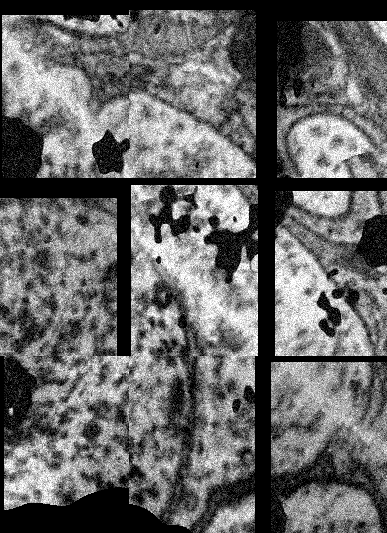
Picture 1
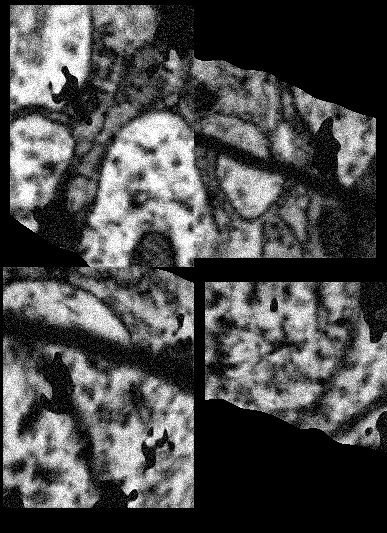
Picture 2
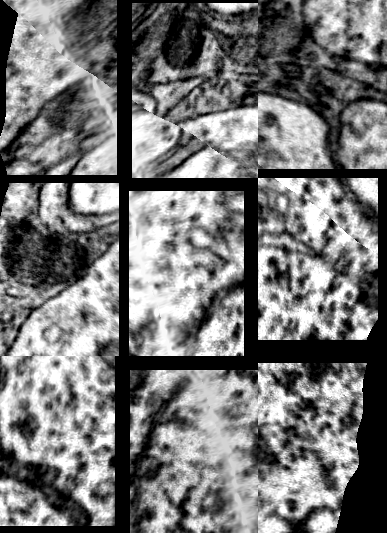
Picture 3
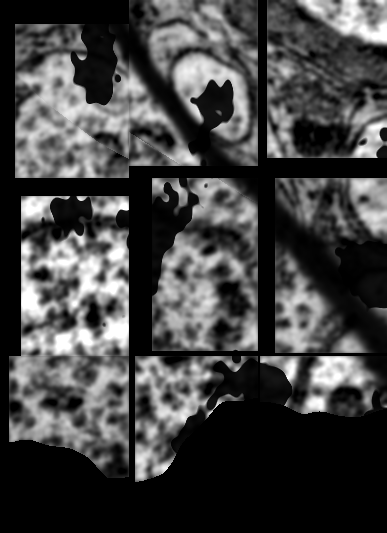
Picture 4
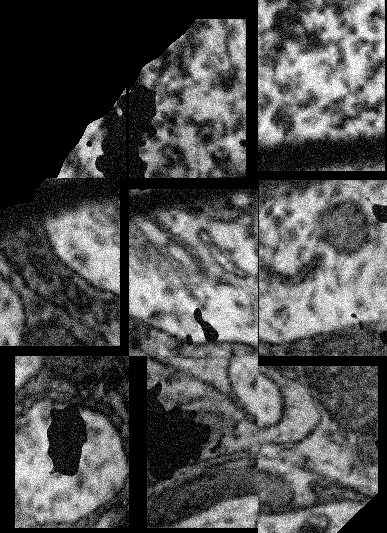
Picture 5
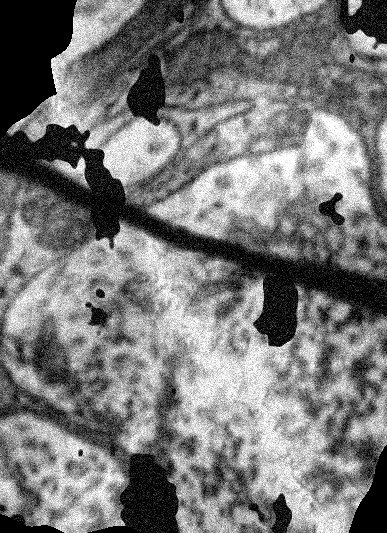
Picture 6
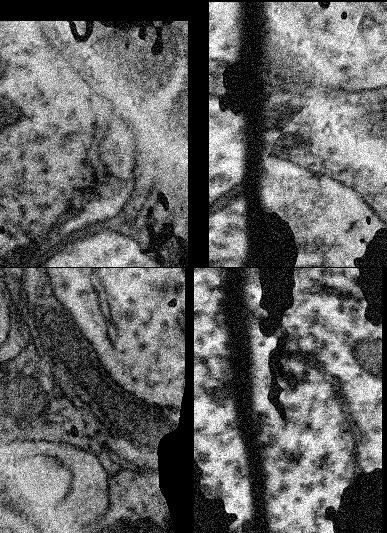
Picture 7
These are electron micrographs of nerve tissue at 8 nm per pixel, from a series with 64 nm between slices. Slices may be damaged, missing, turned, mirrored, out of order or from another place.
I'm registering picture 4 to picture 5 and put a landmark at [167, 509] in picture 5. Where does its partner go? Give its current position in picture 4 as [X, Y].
[376, 62]

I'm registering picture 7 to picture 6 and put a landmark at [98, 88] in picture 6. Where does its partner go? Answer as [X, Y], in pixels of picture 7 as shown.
[108, 425]

